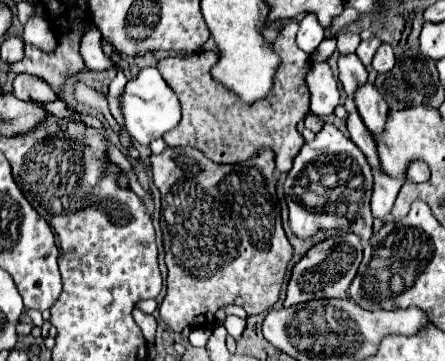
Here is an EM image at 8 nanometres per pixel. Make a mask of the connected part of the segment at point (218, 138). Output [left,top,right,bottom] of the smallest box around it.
[158,22,310,172]

